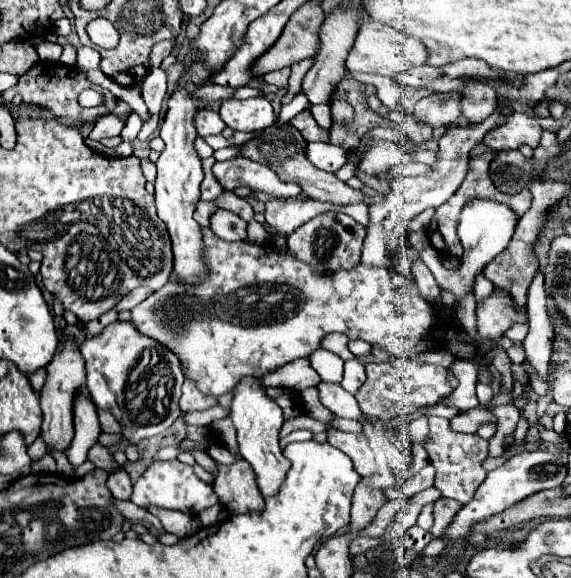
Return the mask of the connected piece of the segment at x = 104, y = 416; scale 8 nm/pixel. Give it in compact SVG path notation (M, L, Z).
M99 409L99 421L101 421L101 429L107 433L119 433L119 425L115 421L115 417L109 411L101 411Z

